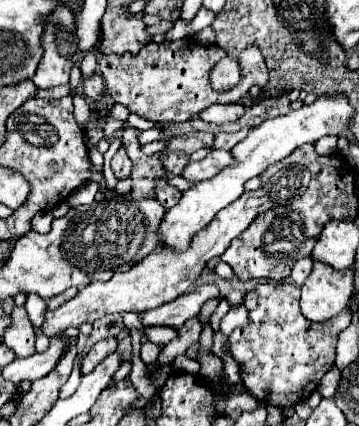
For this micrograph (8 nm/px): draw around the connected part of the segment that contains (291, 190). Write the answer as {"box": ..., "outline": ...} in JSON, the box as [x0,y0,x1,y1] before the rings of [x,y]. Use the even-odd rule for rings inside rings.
{"box":[41,164,309,336],"outline":[[[291,164],[281,168],[275,176],[269,178],[265,186],[261,186],[255,192],[243,192],[241,198],[237,198],[233,204],[225,206],[217,212],[217,216],[207,224],[207,228],[199,230],[193,238],[187,250],[175,250],[169,246],[159,246],[149,254],[149,258],[143,258],[135,266],[131,266],[127,272],[117,272],[109,282],[93,282],[85,286],[73,300],[65,302],[61,308],[45,314],[45,322],[41,330],[45,336],[63,334],[69,326],[79,326],[83,322],[95,322],[107,314],[125,314],[125,312],[145,312],[151,308],[157,308],[161,304],[167,304],[181,294],[189,292],[191,284],[201,276],[207,262],[215,256],[221,256],[233,238],[237,238],[261,212],[267,212],[277,206],[287,206],[295,198],[299,198],[309,184],[309,170],[299,164]]]}

